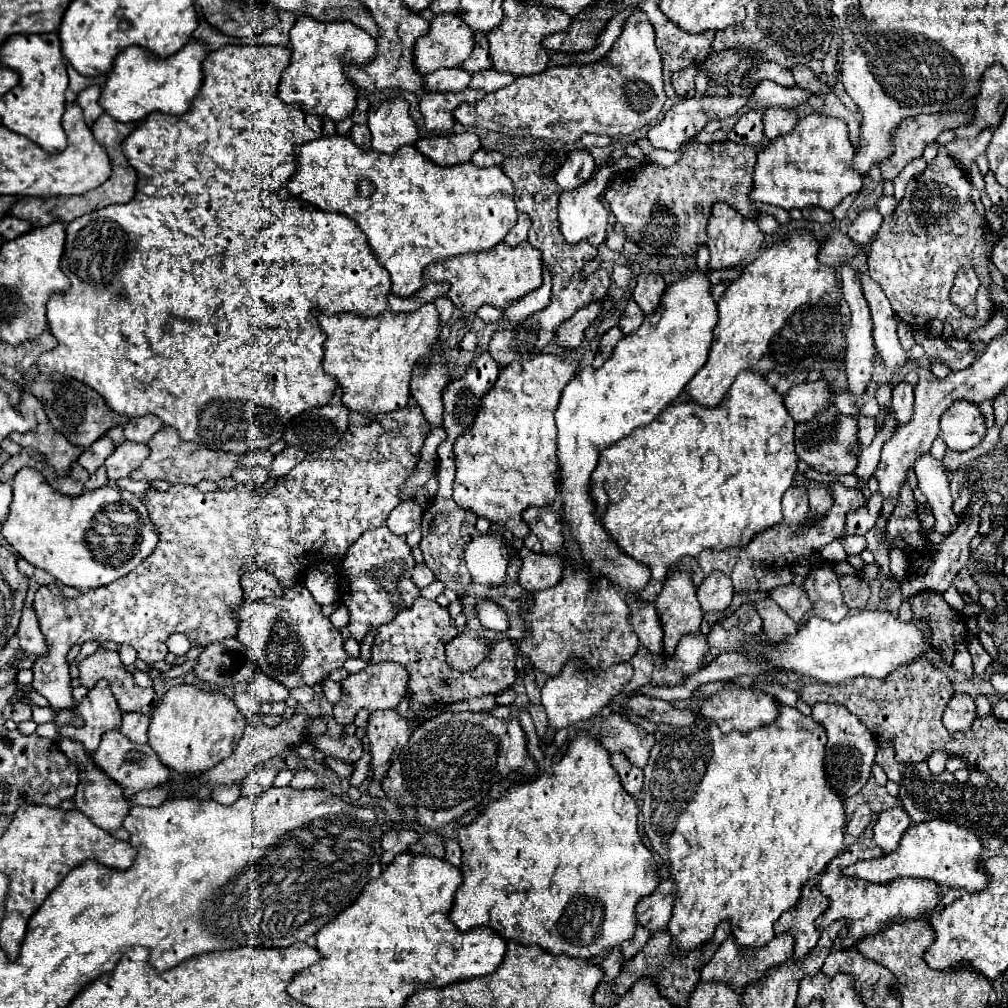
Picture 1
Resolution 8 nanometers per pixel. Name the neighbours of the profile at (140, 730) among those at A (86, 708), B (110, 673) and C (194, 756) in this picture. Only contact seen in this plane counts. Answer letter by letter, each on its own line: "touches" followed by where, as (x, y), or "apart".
A: touches (121, 720)
B: touches (137, 712)
C: touches (147, 729)

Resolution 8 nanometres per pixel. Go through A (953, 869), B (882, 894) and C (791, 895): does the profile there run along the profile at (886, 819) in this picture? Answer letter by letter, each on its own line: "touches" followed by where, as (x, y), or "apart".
A: touches (898, 842)
B: touches (876, 845)
C: apart

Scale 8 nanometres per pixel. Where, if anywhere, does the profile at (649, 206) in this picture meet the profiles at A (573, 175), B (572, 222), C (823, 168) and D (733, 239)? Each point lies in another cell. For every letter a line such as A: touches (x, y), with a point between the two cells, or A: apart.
A: apart
B: touches (608, 186)
C: touches (752, 174)
D: touches (730, 207)

